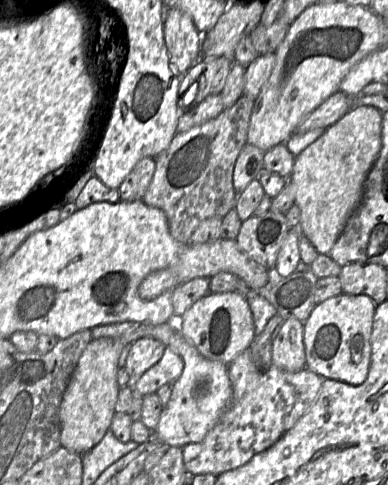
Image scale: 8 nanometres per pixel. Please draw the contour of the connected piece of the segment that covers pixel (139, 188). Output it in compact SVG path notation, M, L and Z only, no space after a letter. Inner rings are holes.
M145 157L137 162L118 188L120 200L141 200L152 180L155 165L155 158L152 157Z

